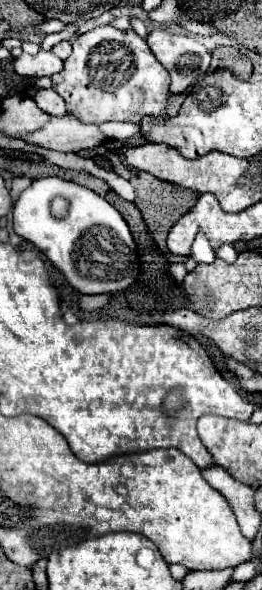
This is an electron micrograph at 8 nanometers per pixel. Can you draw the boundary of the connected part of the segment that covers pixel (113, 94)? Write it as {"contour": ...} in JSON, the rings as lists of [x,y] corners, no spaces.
{"contour":[[[112,25],[94,27],[92,31],[78,35],[72,43],[72,55],[64,61],[64,69],[58,75],[52,75],[52,89],[66,101],[68,113],[76,115],[84,123],[102,125],[106,121],[128,121],[128,123],[140,123],[144,115],[154,117],[166,117],[166,99],[170,95],[168,91],[170,75],[166,67],[154,57],[154,53],[148,49],[146,41],[138,37],[132,29],[120,31]]]}

